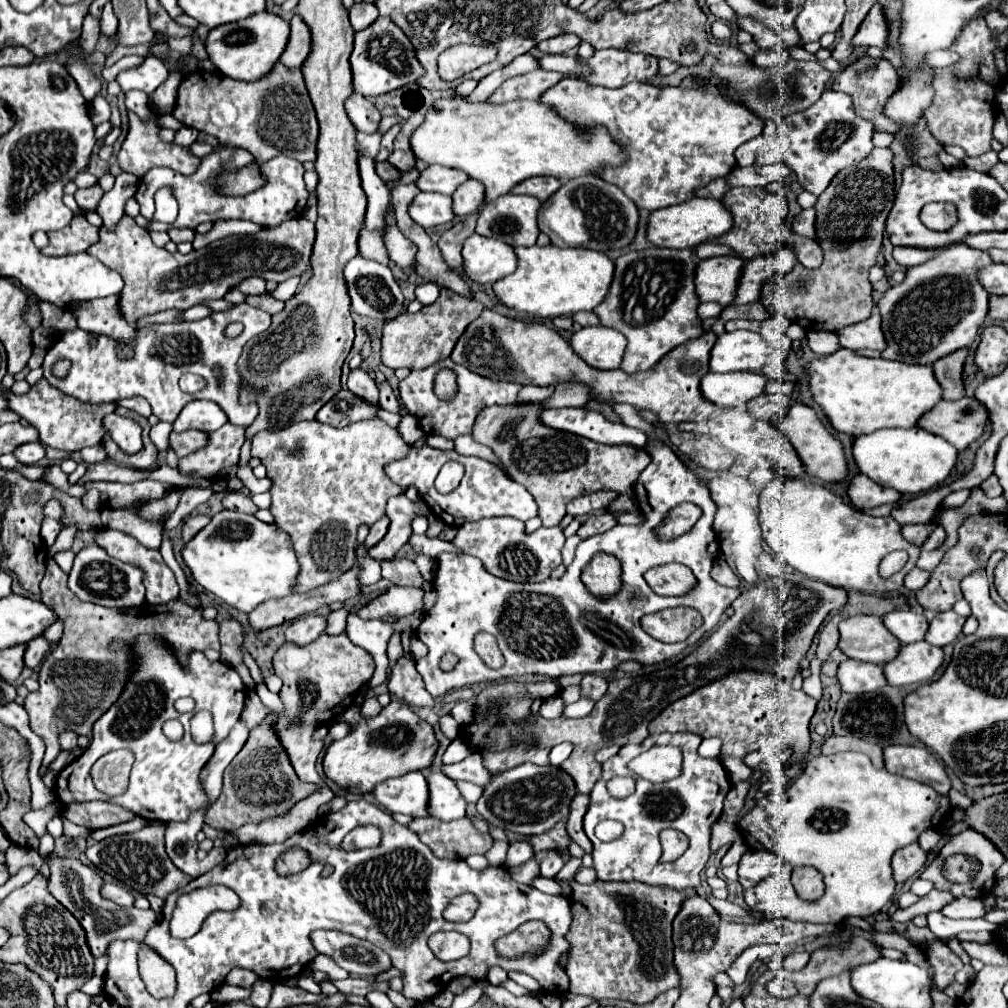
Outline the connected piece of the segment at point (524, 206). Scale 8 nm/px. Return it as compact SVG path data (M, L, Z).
M501 195L499 199L487 203L477 217L477 233L483 237L493 237L499 241L505 241L511 247L531 247L537 241L539 227L537 227L537 211L541 203L535 197L529 195Z

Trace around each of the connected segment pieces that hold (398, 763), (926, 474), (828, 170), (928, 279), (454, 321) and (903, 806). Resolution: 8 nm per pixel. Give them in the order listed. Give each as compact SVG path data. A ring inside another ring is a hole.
M391 699L377 717L361 717L359 707L349 707L343 713L343 721L351 725L351 733L339 741L333 741L325 753L323 769L329 779L349 789L351 793L369 793L375 785L401 777L411 771L429 769L439 749L433 727L411 711L405 701Z
M911 427L881 429L877 433L859 435L853 443L853 455L861 473L865 473L881 487L893 487L907 495L919 495L935 489L947 479L957 463L959 451L943 437L937 437L921 427Z
M827 89L811 109L783 119L773 141L783 149L781 161L789 163L801 187L813 195L821 195L841 169L859 163L873 151L873 131L875 125L855 113L847 93Z
M955 245L929 261L907 269L903 283L891 287L879 299L887 349L883 359L931 365L939 357L961 347L971 347L989 311L989 293L977 279L979 269L993 263L987 251Z
M441 289L441 295L435 303L425 305L419 313L401 313L397 319L387 321L383 325L383 337L381 337L381 359L383 365L389 369L425 369L427 365L433 365L435 361L449 357L457 337L467 329L471 321L475 321L483 311L483 303L477 299L459 297L457 293L451 293L449 289Z
M863 753L819 755L805 765L805 771L785 791L785 803L781 809L773 809L773 803L761 801L753 811L749 811L745 827L739 821L739 827L747 833L749 845L771 845L771 851L775 851L783 863L781 885L751 887L745 891L745 901L751 909L761 911L765 919L837 925L847 917L871 917L879 913L895 893L895 881L891 877L893 853L899 847L915 843L925 829L941 825L947 813L949 805L943 795L935 793L935 789L901 775L891 775L887 769L877 769ZM795 865L811 865L823 873L825 897L821 901L807 903L797 897L791 885L791 869Z

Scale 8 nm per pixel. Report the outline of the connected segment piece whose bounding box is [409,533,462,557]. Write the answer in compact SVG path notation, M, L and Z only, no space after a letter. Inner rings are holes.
M413 533L409 538L409 543L417 554L424 554L430 557L437 557L442 552L462 553L453 543L441 541L439 537L431 539L431 537L427 537L425 534L419 535Z

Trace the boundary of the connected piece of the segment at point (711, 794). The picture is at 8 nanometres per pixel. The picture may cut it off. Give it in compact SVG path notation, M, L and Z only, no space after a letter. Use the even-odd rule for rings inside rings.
M693 733L649 735L643 743L637 743L637 745L631 743L631 745L621 747L621 751L619 751L615 757L611 757L607 763L603 763L603 777L601 777L601 781L595 785L595 789L591 791L591 805L589 805L589 811L587 811L587 815L585 815L585 833L587 833L587 837L589 837L591 843L593 843L593 865L595 865L595 871L597 871L597 879L599 879L599 881L641 881L641 883L645 883L645 885L669 887L669 889L677 889L677 891L687 889L687 887L697 887L697 885L701 883L699 873L703 871L707 859L711 857L711 847L709 847L709 841L711 841L711 825L719 819L719 815L721 815L721 811L723 811L723 801L725 801L725 795L727 795L729 789L731 789L731 783L729 783L727 771L723 769L723 765L721 765L719 759L703 759L703 757L699 757L699 753L697 753L699 741L701 741L699 735L693 735ZM667 743L669 743L669 745L679 745L681 751L683 751L683 775L681 775L681 777L677 777L677 779L673 779L673 781L667 781L667 783L661 783L661 785L653 785L653 783L649 783L649 781L643 781L641 777L637 777L633 771L627 769L627 763L629 763L635 755L639 755L639 753L643 753L643 751L655 747L655 745L667 745ZM617 775L627 775L627 777L633 777L633 779L635 779L637 789L635 789L635 793L633 793L631 797L627 797L627 799L615 799L615 797L609 795L605 783L607 783L607 779L617 777ZM603 819L617 819L617 821L621 821L621 823L625 825L625 833L623 833L619 839L611 841L611 843L599 841L599 839L595 837L595 825L597 825L599 821L603 821ZM667 827L673 827L673 829L683 831L683 833L689 837L689 849L687 849L677 861L673 861L673 863L663 863L663 865L661 865L661 863L659 863L659 859L661 859L661 841L659 841L659 833L661 833L663 829L667 829Z

